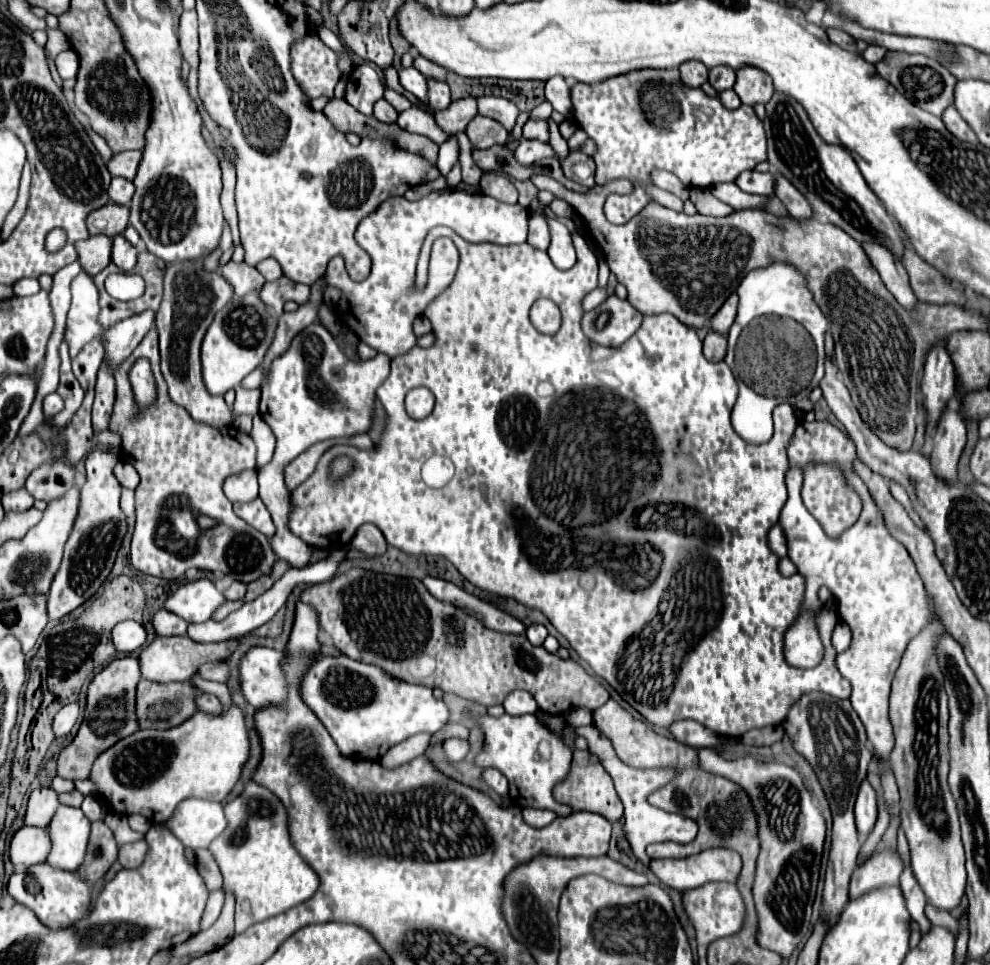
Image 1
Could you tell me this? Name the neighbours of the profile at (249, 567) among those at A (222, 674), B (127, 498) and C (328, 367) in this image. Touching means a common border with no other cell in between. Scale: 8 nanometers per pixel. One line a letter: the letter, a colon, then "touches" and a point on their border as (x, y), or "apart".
A: apart
B: touches (134, 501)
C: touches (273, 524)

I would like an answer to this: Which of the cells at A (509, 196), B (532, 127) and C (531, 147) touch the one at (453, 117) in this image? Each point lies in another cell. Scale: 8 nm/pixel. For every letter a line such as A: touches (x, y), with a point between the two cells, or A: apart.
A: apart
B: apart
C: apart

